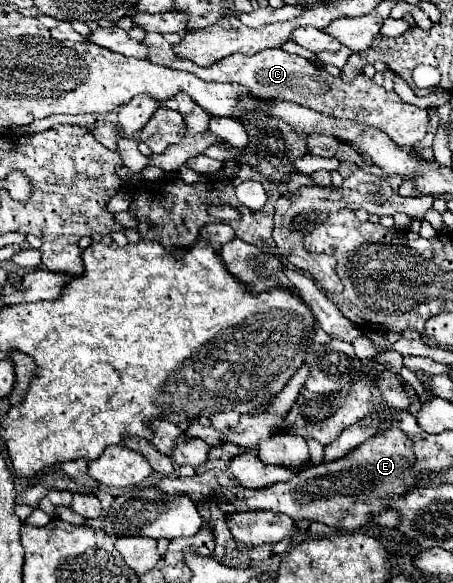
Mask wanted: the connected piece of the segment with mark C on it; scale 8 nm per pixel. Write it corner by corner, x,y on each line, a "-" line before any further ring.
146,33
142,43
148,47
148,61
156,65
170,67
170,69
186,69
204,81
242,83
250,87
250,93
258,99
266,99
266,101
284,99
284,101
292,101
302,107
326,113
326,115
354,119
358,123
370,123
374,127
382,127
382,131
386,131
394,139
394,143
402,147
412,147
420,143
428,131
428,111
426,109
404,103
394,91
386,91
384,87
368,79
366,75
358,75
356,81
344,83
340,77
328,75
324,69
316,67
308,59
300,55
290,55
282,49
264,49
256,55
234,53
210,67
198,67
190,61
178,59
172,51
172,45
160,33

